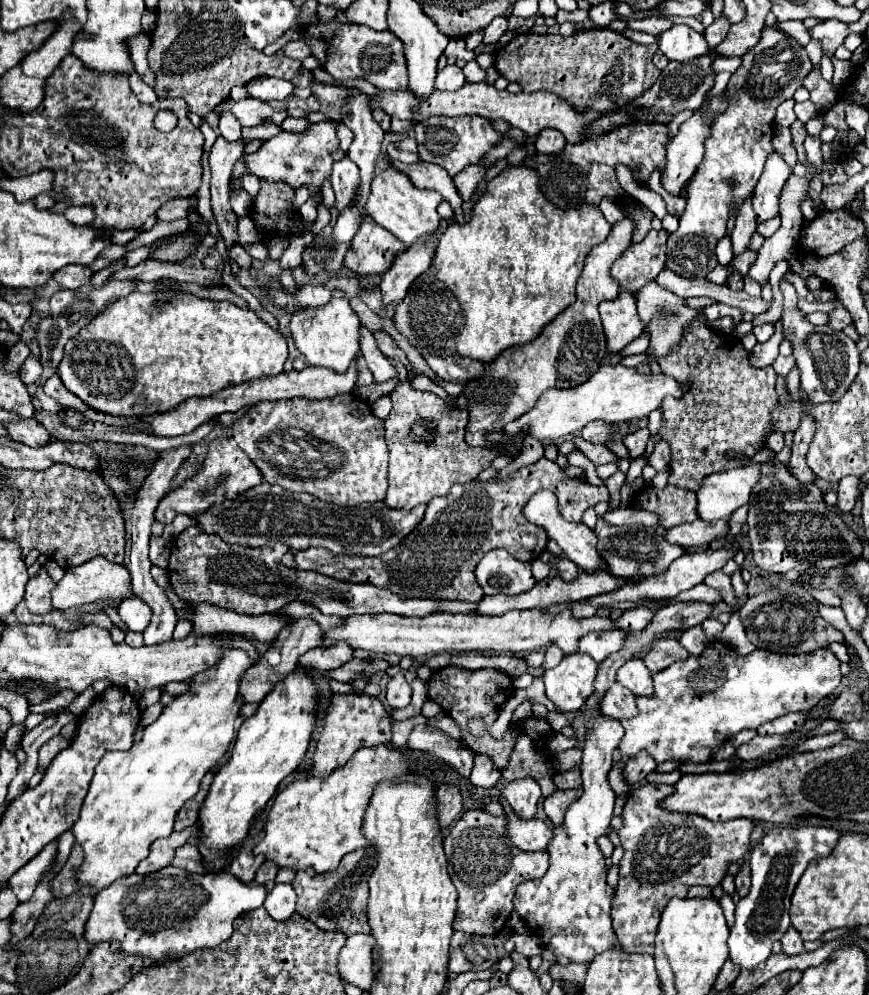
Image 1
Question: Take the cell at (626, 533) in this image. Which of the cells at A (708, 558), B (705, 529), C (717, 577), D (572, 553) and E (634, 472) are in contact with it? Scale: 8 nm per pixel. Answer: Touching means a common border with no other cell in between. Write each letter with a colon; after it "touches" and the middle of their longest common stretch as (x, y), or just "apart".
A: touches (661, 571)
B: touches (671, 543)
C: apart
D: touches (597, 551)
E: apart

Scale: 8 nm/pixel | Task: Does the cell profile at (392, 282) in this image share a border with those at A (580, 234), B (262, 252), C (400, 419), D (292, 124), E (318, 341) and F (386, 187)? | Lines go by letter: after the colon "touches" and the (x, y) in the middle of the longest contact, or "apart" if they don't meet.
A: touches (410, 286)
B: apart
C: apart
D: apart
E: apart
F: touches (422, 240)

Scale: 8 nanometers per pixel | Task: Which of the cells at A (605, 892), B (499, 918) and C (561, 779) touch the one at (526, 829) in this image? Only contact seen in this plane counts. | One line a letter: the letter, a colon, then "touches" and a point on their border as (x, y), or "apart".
A: touches (551, 839)
B: touches (514, 843)
C: apart

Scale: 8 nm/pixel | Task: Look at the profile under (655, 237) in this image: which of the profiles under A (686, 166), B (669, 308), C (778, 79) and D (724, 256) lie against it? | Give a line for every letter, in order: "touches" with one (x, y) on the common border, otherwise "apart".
A: apart
B: touches (643, 287)
C: touches (666, 250)
D: apart

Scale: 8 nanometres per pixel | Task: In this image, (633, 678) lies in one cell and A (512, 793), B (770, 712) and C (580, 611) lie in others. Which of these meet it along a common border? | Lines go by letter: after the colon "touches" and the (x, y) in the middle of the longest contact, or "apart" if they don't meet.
A: apart
B: touches (653, 688)
C: apart

